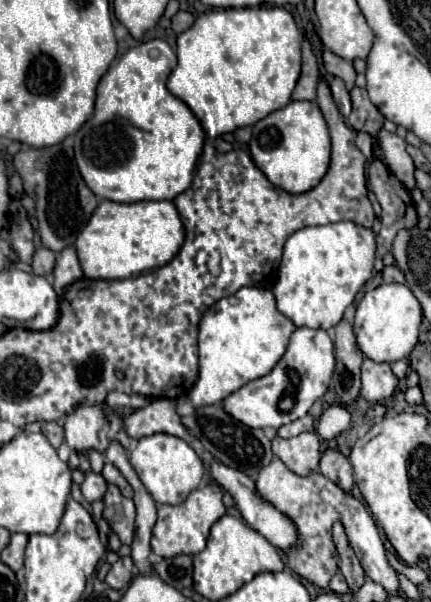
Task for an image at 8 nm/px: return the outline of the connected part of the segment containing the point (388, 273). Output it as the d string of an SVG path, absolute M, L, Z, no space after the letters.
M392 264L392 266L384 266L382 268L382 280L384 282L404 282L404 274L400 272L400 268L396 266L396 264Z

